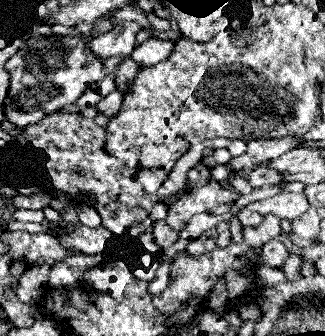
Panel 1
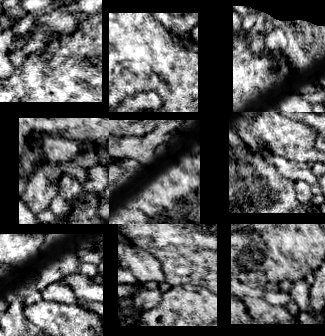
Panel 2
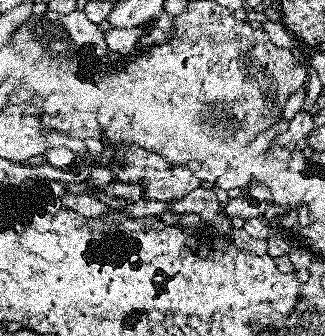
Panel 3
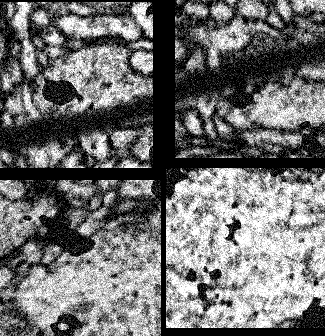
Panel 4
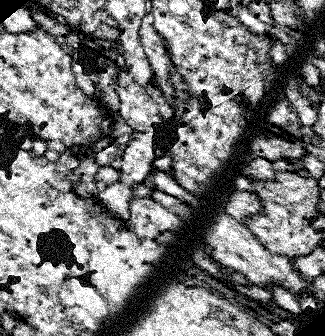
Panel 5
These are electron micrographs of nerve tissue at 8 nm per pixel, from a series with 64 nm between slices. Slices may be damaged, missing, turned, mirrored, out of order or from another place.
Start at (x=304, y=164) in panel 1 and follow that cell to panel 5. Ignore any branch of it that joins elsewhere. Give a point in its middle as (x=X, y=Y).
(x=139, y=110)

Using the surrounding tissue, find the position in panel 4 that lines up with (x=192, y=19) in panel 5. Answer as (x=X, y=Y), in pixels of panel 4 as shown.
(x=39, y=109)

